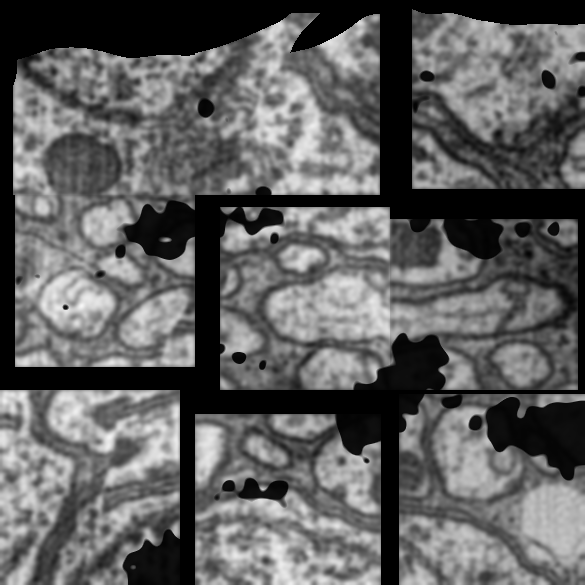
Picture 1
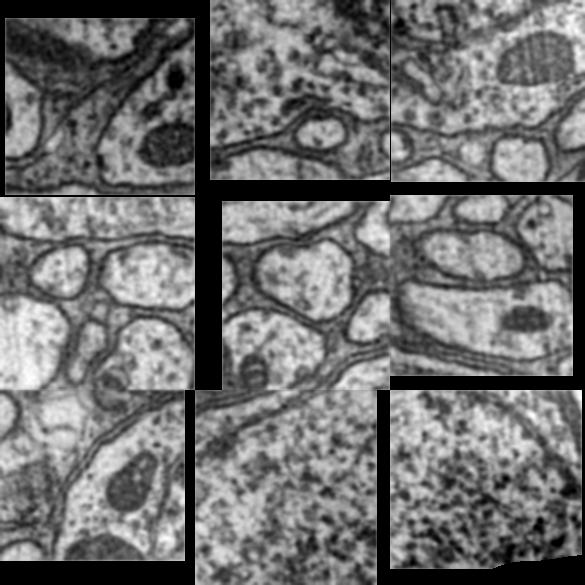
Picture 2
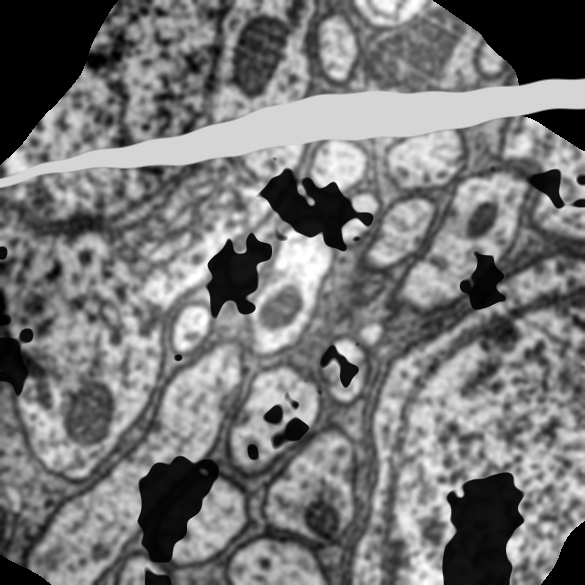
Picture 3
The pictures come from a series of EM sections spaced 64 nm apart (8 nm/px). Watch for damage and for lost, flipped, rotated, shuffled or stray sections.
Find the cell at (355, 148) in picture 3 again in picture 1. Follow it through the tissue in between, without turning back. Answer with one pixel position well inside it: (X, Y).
(112, 223)

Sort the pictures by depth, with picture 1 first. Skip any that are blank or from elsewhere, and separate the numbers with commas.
1, 2, 3

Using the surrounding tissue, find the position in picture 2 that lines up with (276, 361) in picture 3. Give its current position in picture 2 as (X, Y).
(349, 251)

